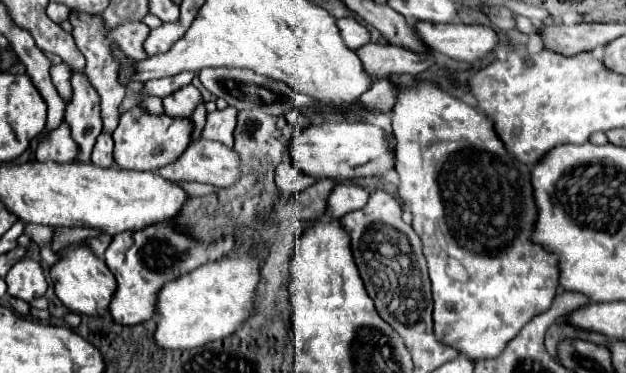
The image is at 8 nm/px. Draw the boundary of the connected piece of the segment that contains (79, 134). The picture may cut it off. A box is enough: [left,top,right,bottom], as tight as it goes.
[65,73,103,161]

